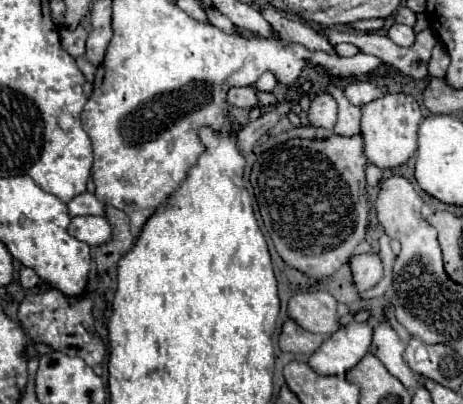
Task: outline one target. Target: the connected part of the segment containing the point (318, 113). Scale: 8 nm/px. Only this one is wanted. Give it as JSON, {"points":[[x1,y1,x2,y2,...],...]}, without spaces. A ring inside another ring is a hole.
{"points":[[318,94,314,96,312,104,310,104,310,124,316,128,332,128,336,124,336,112,338,112,338,104,330,94]]}

